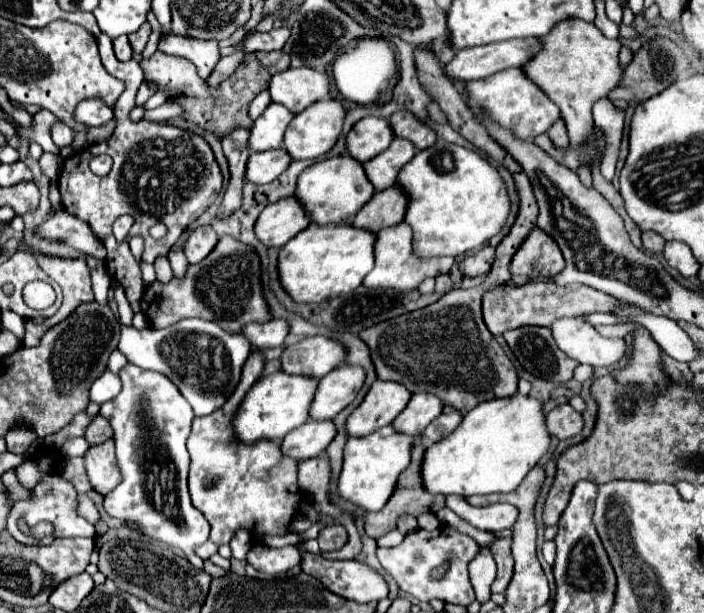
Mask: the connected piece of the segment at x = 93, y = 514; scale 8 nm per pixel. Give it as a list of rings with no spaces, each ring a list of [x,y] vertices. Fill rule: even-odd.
[[[79,495],[79,515],[83,515],[89,523],[97,523],[99,519],[99,511],[95,509],[93,501],[87,497],[87,495]]]

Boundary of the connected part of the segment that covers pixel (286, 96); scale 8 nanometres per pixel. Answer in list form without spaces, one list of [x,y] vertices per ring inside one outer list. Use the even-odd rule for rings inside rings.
[[[285,69],[275,73],[269,85],[271,99],[285,105],[291,113],[301,113],[315,101],[329,95],[329,75],[315,69]]]

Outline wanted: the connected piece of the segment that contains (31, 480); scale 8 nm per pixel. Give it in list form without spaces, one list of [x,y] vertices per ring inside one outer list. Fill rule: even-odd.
[[[25,459],[23,465],[19,465],[15,469],[15,475],[17,475],[17,481],[25,489],[33,489],[37,485],[37,481],[39,481],[39,469],[37,469],[37,465],[31,459]]]

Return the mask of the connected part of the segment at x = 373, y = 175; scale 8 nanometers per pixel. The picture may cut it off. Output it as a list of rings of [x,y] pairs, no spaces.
[[[395,137],[383,153],[373,157],[371,161],[365,161],[363,167],[375,189],[383,191],[397,183],[401,167],[407,165],[415,157],[415,153],[417,149],[413,149],[411,141],[401,141],[401,137]]]

